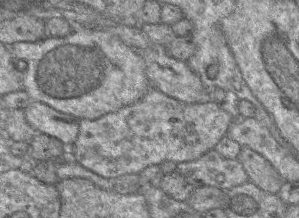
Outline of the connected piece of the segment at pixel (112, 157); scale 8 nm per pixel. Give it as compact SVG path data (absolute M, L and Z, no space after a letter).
M150 87L147 93L134 104L95 120L80 119L78 136L73 145L68 147L67 157L74 157L75 161L83 167L107 179L125 174L139 174L147 166L159 165L163 161L178 164L198 159L214 149L227 134L234 120L235 117L217 102L184 103L167 96L155 87Z

